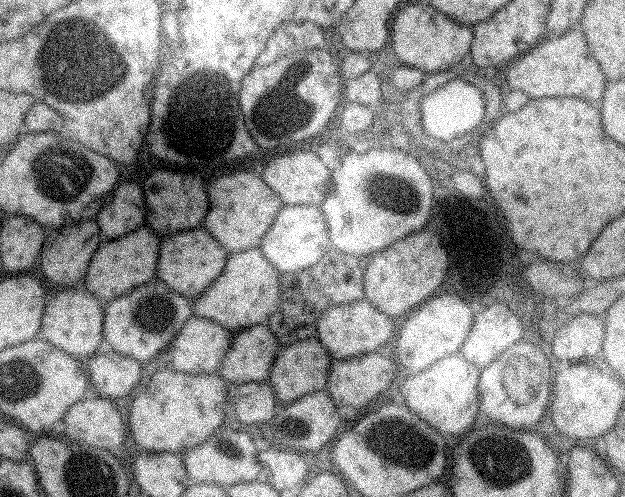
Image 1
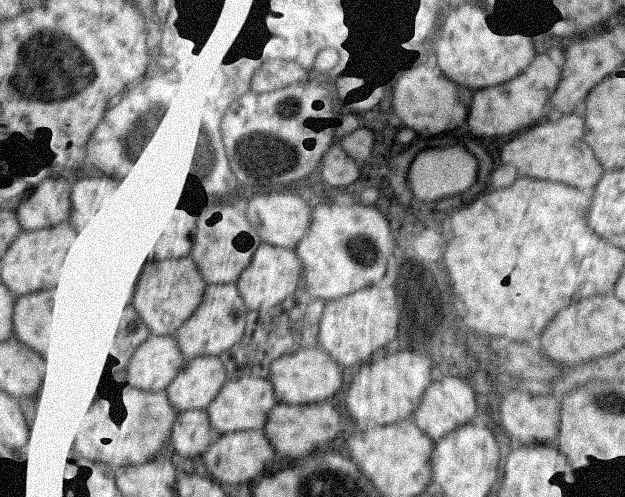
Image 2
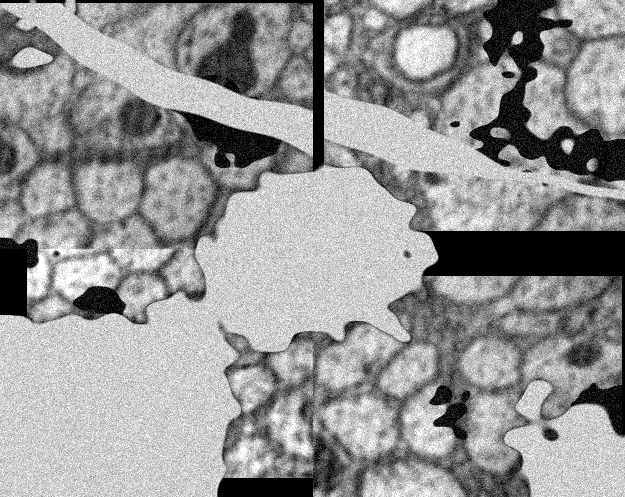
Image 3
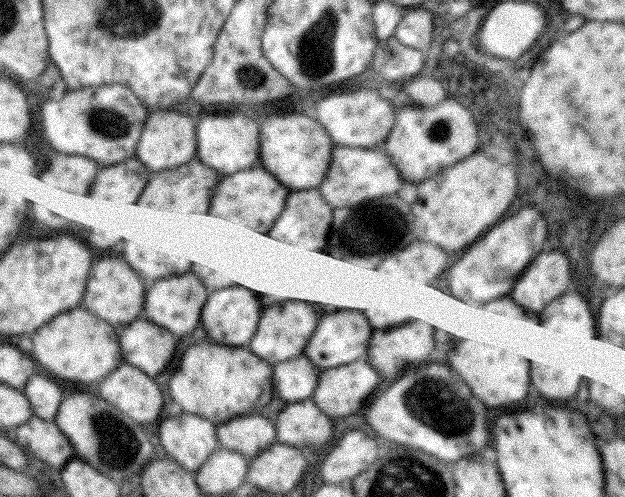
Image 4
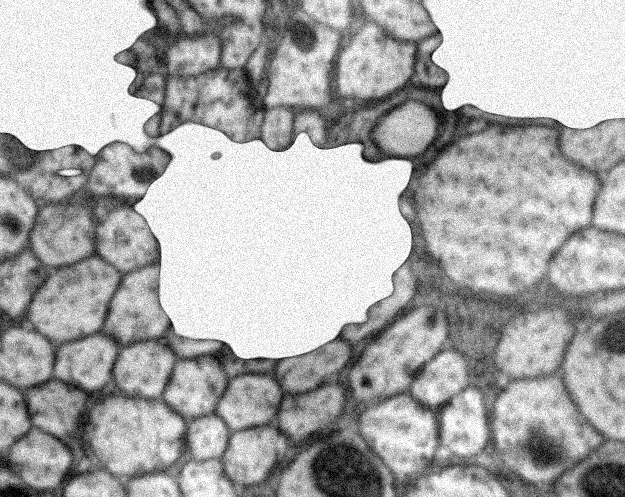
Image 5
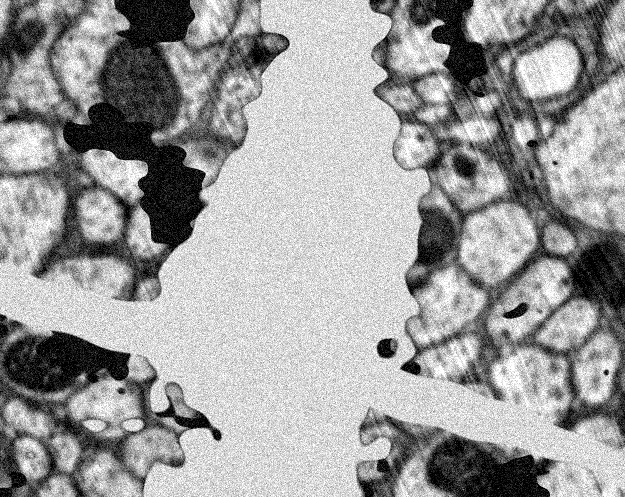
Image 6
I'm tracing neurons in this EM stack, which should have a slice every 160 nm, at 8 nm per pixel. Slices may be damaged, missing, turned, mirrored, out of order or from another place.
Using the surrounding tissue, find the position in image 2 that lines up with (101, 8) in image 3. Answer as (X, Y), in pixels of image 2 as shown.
(123, 73)

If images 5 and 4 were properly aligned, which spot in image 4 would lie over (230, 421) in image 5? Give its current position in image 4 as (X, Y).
(327, 357)

